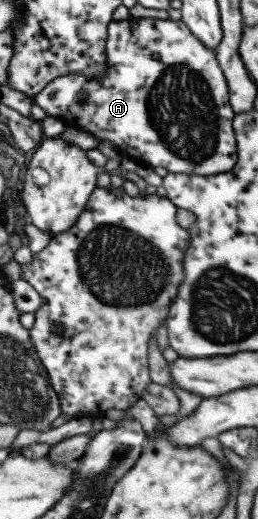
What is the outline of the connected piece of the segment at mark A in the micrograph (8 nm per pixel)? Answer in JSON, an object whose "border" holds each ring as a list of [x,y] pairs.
{"border":[[[128,17],[125,20],[112,20],[107,27],[106,48],[111,63],[106,67],[103,77],[88,79],[86,75],[73,72],[62,77],[56,77],[48,83],[42,91],[33,96],[32,103],[42,107],[46,115],[59,118],[67,124],[77,125],[78,128],[91,133],[99,141],[112,141],[125,157],[138,159],[152,168],[164,167],[172,173],[198,174],[211,176],[216,173],[230,171],[237,162],[237,141],[233,130],[233,117],[235,113],[229,101],[229,87],[222,69],[216,59],[214,50],[208,49],[189,29],[182,20],[162,20],[156,17]]]}

